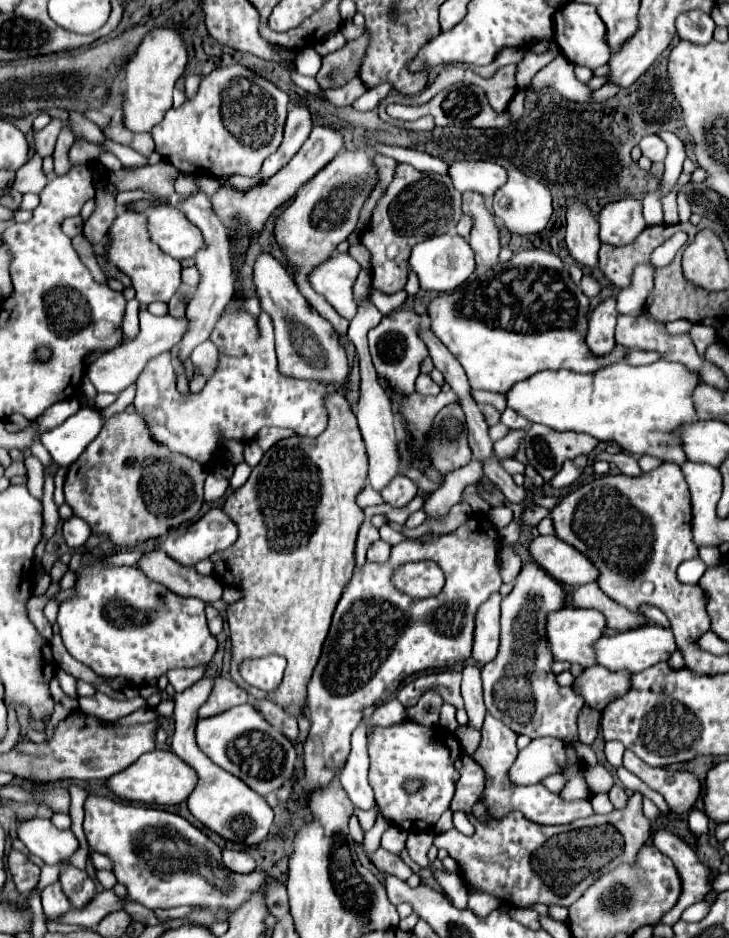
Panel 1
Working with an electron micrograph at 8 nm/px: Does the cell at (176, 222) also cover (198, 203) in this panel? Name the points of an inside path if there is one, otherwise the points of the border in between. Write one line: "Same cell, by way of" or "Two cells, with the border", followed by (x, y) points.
Two cells, with the border (168, 206), (182, 212), (187, 217), (187, 220), (197, 226), (203, 233), (206, 248), (202, 249), (195, 258)

